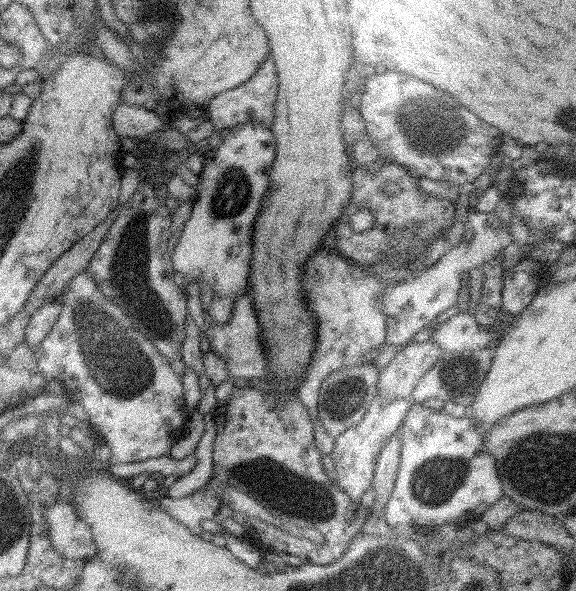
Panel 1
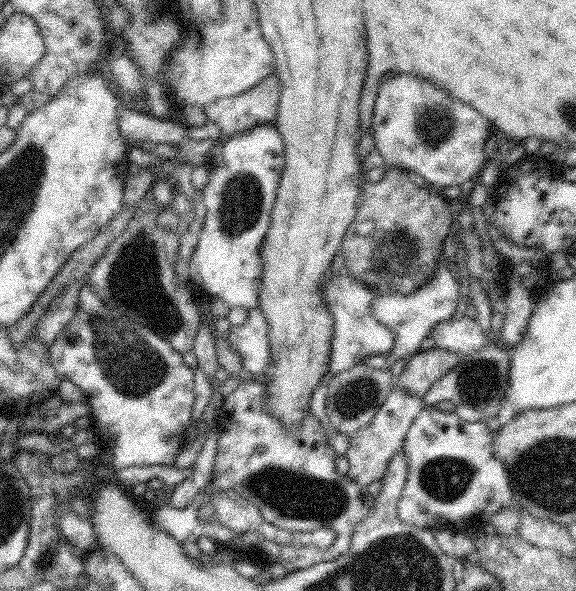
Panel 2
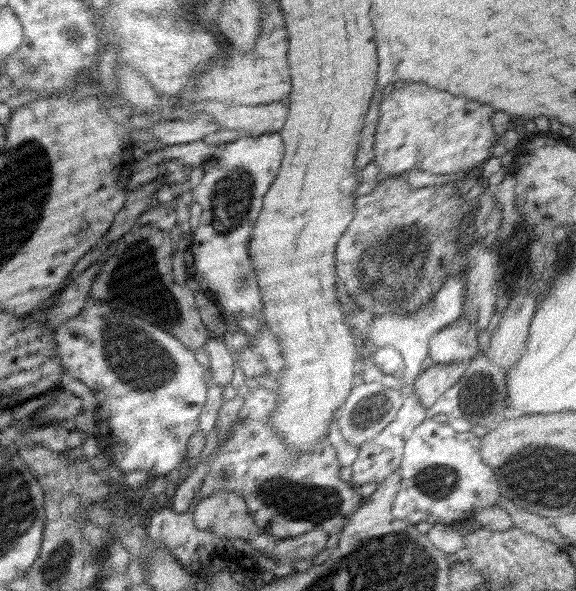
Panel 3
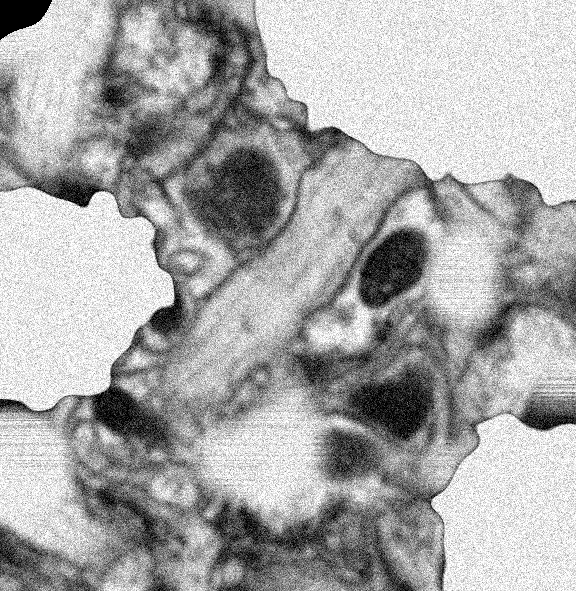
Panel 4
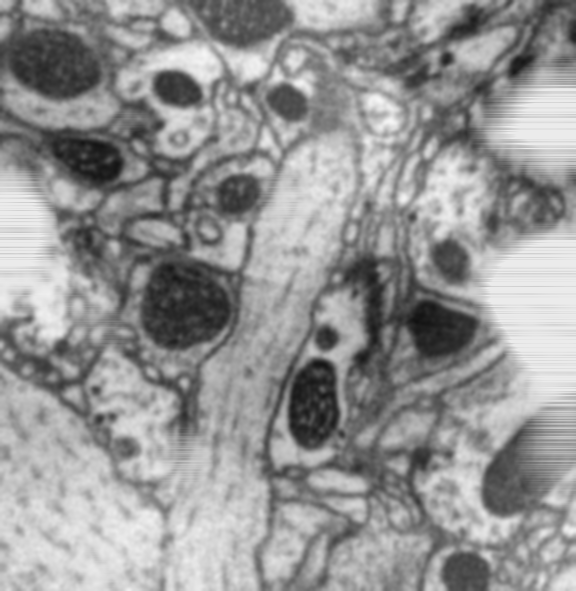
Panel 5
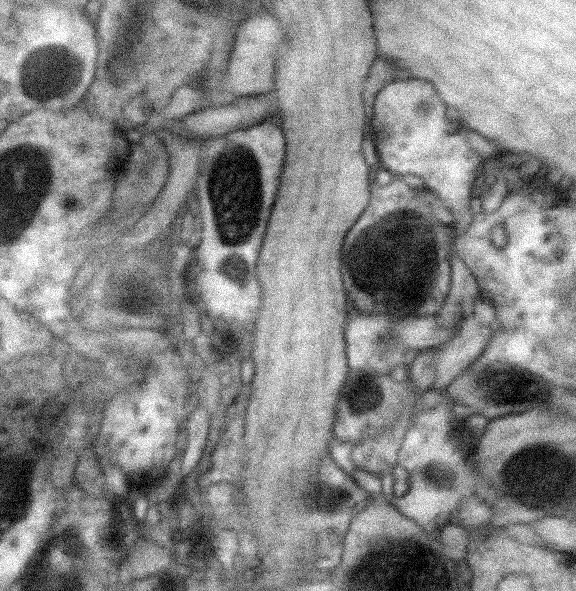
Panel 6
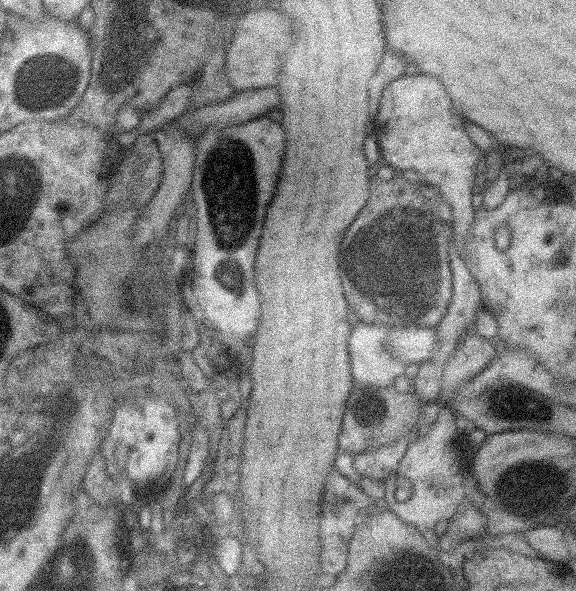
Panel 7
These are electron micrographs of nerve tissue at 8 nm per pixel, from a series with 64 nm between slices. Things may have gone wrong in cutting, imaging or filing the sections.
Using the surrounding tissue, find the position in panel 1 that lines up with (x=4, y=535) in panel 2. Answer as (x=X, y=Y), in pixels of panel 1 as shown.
(x=7, y=542)

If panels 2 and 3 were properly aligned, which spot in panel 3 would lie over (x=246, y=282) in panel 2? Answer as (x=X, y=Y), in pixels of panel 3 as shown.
(x=244, y=282)

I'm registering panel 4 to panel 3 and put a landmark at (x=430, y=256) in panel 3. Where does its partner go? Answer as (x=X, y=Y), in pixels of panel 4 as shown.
(x=220, y=169)

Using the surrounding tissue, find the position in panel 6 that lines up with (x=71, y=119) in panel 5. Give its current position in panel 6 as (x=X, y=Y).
(x=520, y=423)

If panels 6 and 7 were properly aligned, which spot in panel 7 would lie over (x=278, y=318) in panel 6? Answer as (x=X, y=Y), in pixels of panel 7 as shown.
(x=276, y=329)

